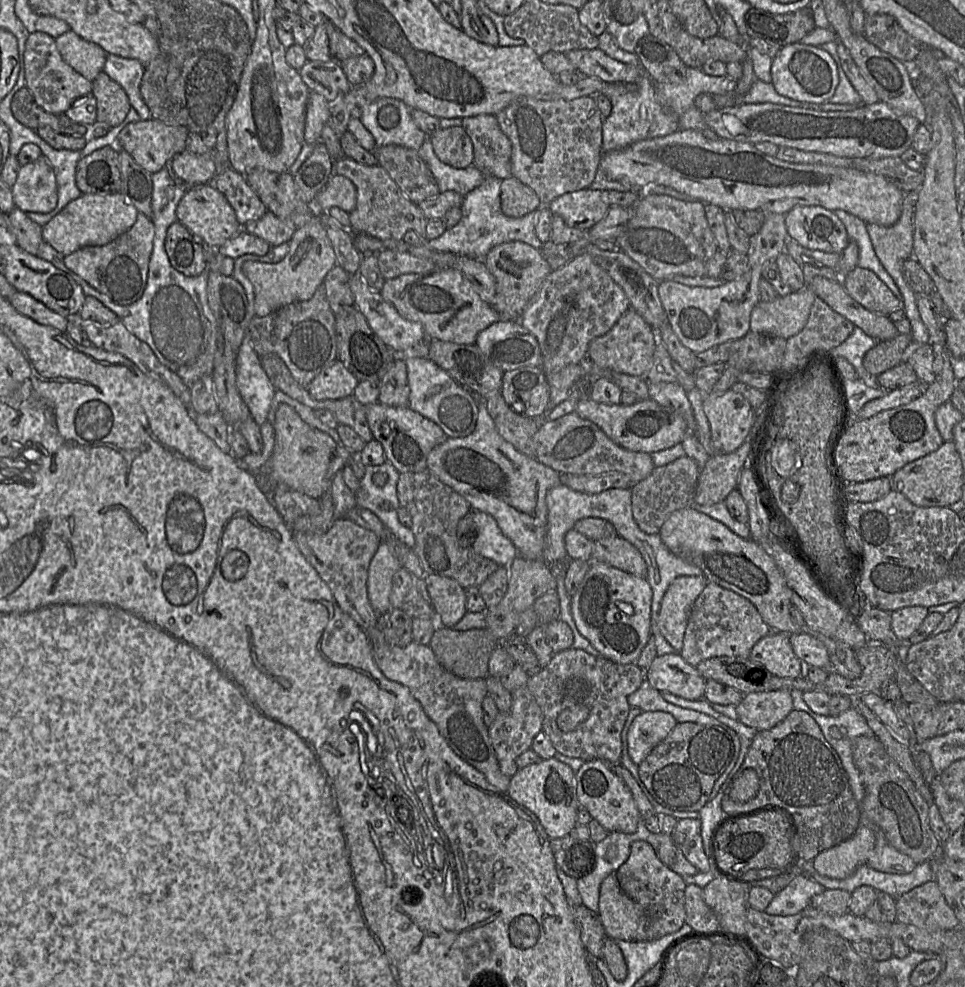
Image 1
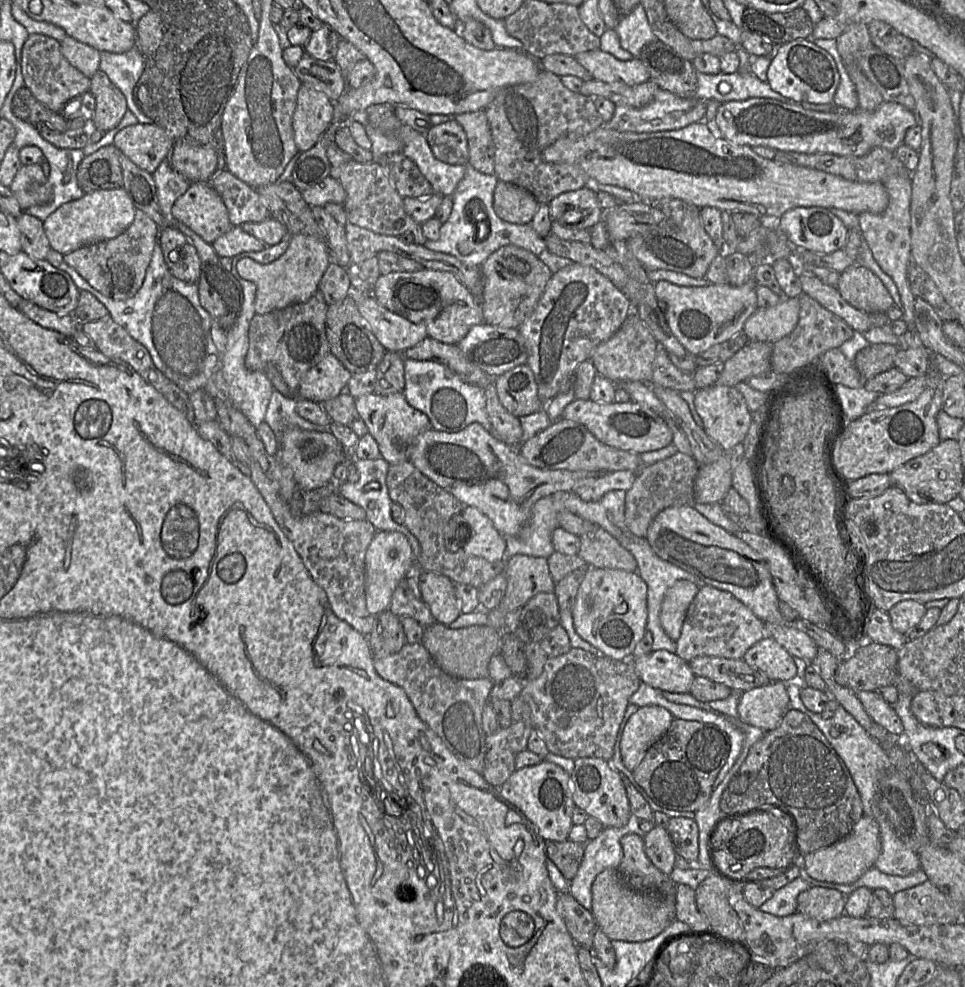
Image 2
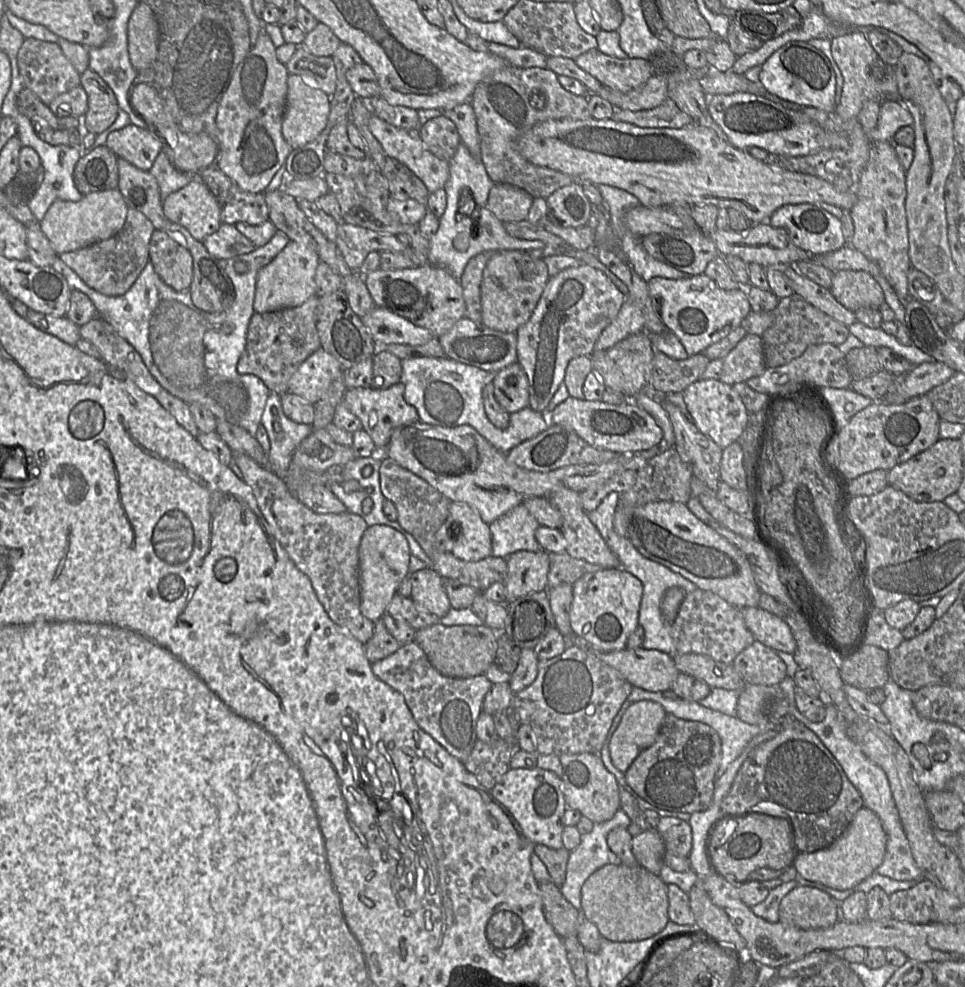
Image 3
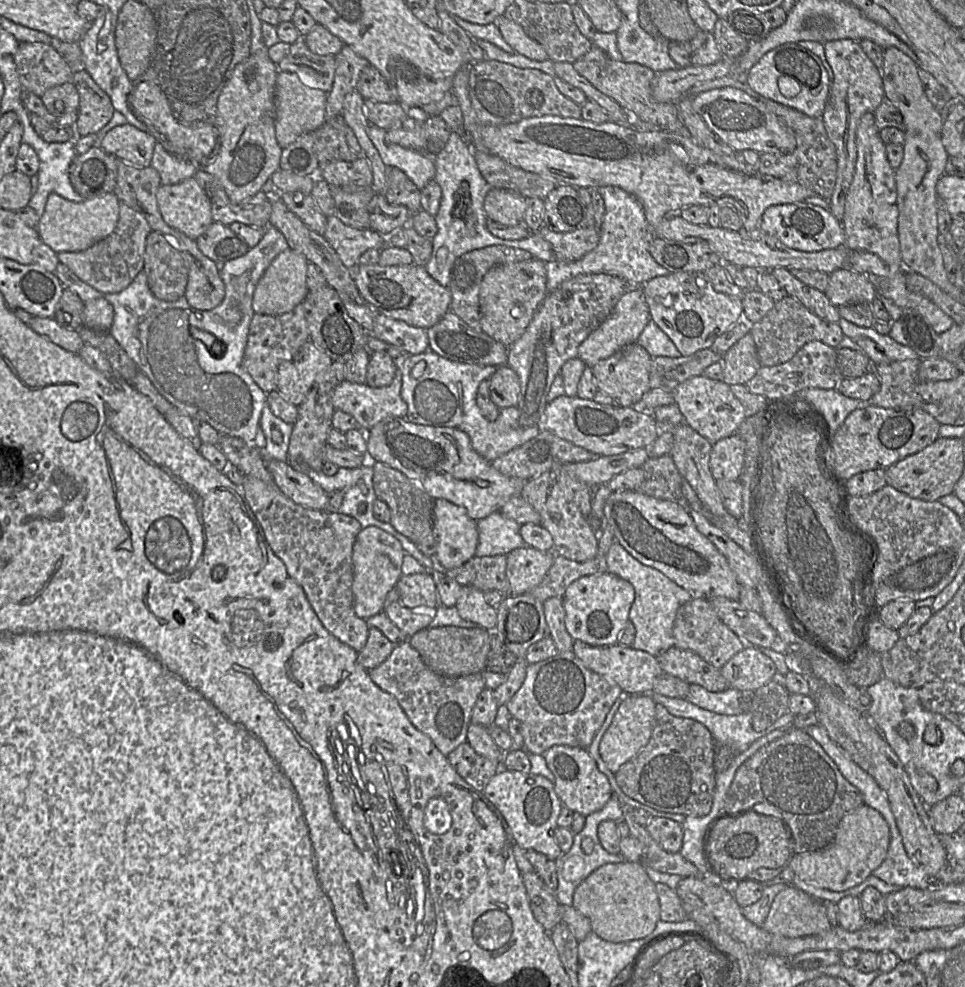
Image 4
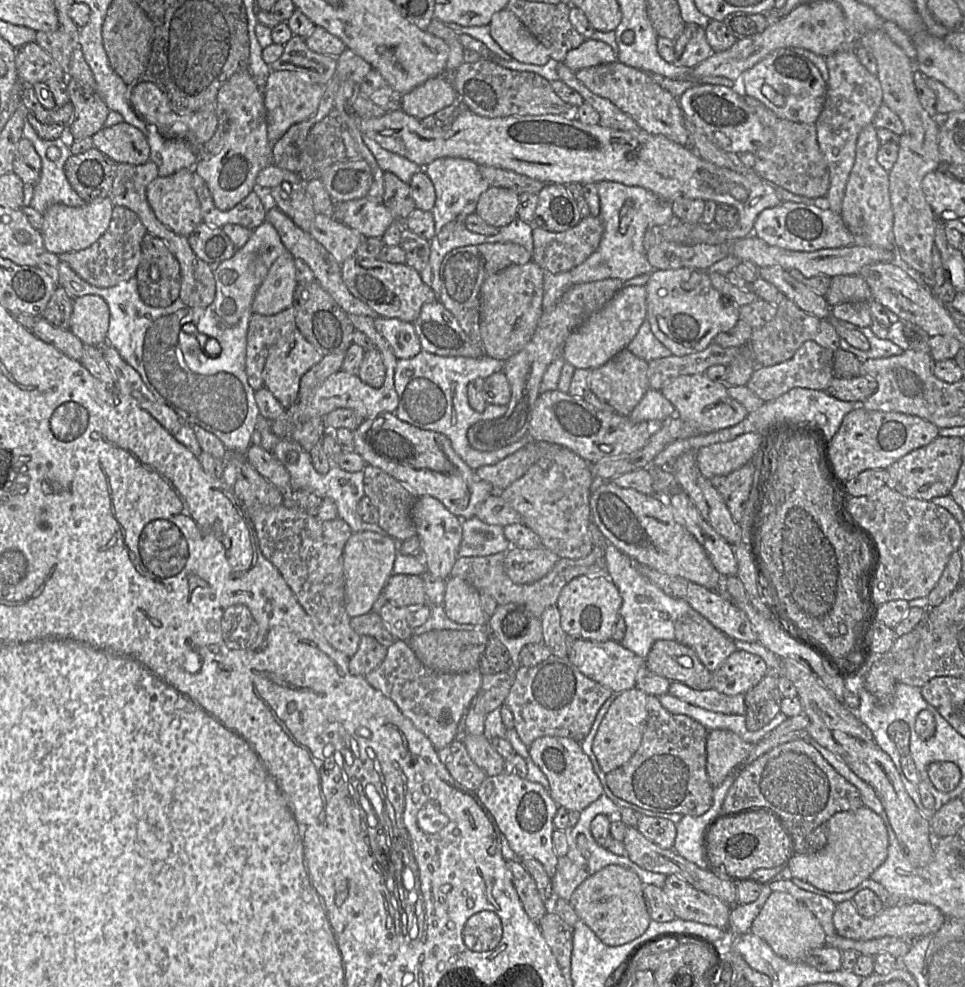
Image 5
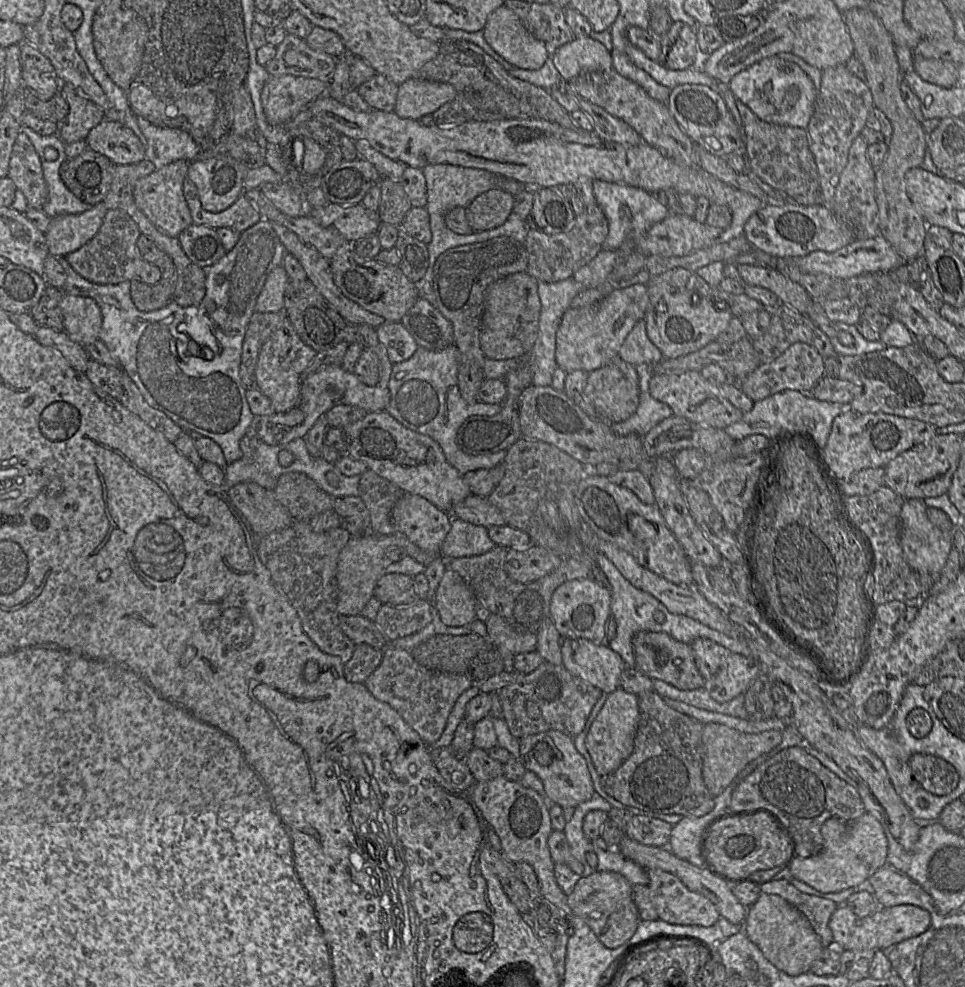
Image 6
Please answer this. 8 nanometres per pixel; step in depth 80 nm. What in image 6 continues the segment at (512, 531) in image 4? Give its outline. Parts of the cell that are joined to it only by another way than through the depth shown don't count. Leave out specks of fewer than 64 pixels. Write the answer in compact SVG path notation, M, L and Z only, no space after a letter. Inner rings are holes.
M451 515L451 529L441 545L440 555L448 561L452 558L481 555L495 546L487 527L476 526Z

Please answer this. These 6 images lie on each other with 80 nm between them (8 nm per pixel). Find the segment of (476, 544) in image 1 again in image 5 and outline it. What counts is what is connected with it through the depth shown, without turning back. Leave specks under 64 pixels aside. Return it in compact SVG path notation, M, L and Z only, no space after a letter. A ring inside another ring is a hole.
M431 496L417 498L411 511L417 536L422 546L423 561L433 576L447 580L457 560L462 540L462 520L452 514L439 500Z

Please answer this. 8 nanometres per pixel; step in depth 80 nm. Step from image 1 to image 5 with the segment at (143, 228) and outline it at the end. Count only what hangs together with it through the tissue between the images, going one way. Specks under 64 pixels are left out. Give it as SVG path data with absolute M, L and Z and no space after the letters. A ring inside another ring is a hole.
M114 206L107 230L85 249L58 255L83 280L99 288L108 288L136 275L141 260L141 241L147 233L139 217L130 209Z

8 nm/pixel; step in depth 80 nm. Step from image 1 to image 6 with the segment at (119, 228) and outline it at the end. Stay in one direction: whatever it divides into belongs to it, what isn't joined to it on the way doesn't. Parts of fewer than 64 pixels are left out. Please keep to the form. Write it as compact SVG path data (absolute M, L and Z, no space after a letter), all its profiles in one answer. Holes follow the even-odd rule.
M102 201L82 213L52 218L45 232L49 255L65 257L87 243L98 232L107 211Z

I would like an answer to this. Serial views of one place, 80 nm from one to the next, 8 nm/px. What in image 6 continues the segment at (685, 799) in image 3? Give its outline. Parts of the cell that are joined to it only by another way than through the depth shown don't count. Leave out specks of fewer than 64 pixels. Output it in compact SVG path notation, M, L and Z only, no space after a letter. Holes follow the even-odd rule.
M654 691L638 694L639 723L630 756L615 770L601 776L603 790L622 804L641 810L683 817L702 817L714 808L714 798L702 776L702 733L704 725L669 707Z

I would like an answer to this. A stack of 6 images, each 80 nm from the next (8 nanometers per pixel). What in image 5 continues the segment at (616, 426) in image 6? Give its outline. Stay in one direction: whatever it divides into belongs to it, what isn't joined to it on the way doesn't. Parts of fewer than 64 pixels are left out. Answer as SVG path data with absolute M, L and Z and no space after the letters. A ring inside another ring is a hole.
M649 388L627 417L635 423L646 421L659 424L675 414L673 404L660 391Z

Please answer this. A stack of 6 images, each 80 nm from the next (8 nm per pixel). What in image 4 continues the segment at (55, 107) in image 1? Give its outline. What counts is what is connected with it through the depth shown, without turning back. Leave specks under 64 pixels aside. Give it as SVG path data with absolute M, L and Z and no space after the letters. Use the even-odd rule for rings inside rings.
M42 42L20 43L15 54L22 89L41 97L46 90L72 82L73 70L50 45Z

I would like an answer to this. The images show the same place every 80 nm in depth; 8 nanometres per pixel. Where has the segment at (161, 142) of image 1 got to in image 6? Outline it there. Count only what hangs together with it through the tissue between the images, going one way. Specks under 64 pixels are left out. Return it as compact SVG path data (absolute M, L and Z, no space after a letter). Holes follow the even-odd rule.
M104 119L85 138L89 149L107 157L114 165L128 165L145 159L146 148L124 123Z

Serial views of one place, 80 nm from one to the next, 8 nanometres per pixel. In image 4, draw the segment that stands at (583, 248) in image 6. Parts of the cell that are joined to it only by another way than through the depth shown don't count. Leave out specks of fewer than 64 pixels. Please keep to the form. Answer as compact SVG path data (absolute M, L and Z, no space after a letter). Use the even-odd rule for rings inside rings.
M543 226L538 233L551 244L555 260L565 262L581 259L597 246L600 239L600 231L591 227L572 232L554 232Z

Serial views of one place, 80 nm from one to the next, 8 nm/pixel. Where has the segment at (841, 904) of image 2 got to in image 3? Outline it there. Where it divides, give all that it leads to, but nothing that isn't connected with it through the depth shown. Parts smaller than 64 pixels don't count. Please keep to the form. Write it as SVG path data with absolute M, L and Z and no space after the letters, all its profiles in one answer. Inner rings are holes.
M797 886L782 899L779 921L805 930L828 928L840 919L839 904L822 890Z

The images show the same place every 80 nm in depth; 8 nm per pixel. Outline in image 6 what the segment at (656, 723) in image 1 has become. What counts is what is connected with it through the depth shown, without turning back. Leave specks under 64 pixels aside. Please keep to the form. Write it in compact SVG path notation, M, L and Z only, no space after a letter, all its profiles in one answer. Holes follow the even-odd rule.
M621 688L607 694L606 701L585 738L585 746L600 776L617 769L630 756L638 723L639 707L636 694L628 693Z

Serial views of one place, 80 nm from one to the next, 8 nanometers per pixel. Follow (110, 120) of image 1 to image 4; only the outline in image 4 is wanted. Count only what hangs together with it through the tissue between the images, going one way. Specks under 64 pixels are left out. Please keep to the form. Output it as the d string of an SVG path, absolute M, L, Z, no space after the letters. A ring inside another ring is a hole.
M85 69L74 72L72 83L79 93L76 132L79 136L95 135L107 125L115 112L111 99Z

